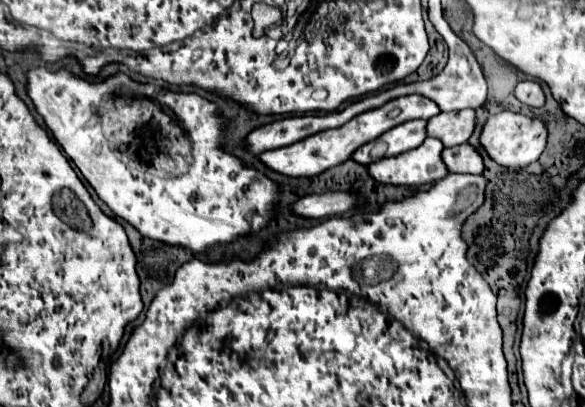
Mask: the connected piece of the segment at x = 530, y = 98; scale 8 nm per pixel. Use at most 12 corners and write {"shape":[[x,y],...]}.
{"shape":[[540,81],[516,85],[516,97],[530,107],[542,107],[546,93]]}

